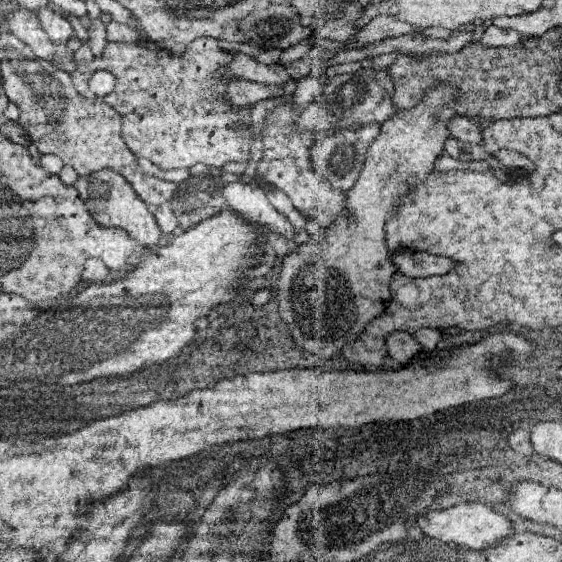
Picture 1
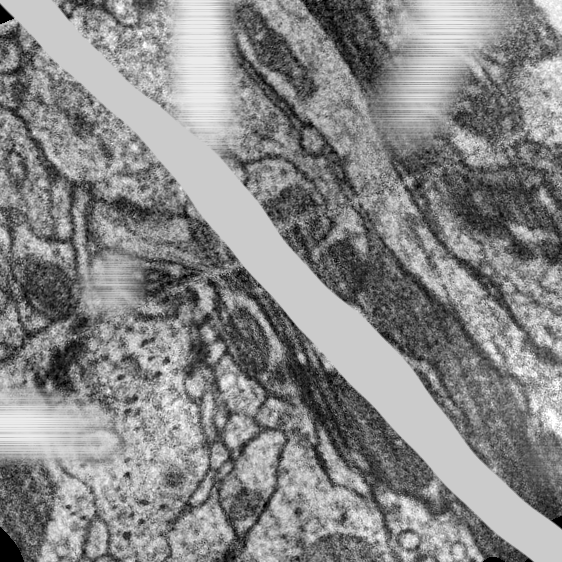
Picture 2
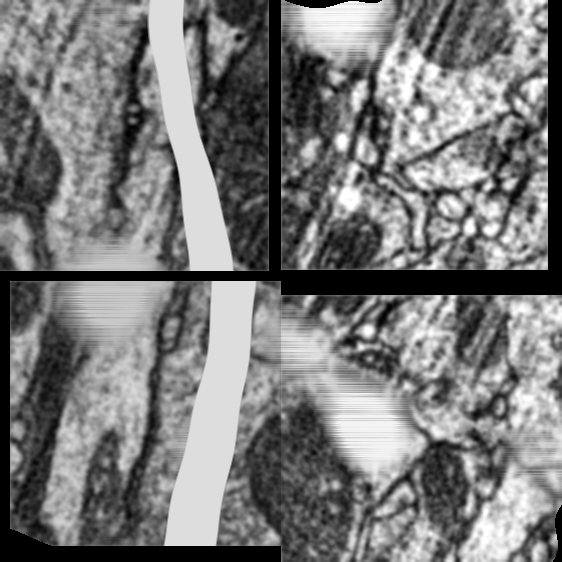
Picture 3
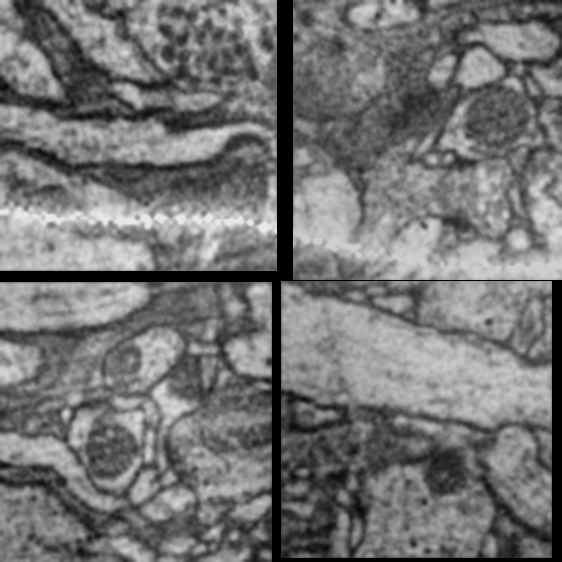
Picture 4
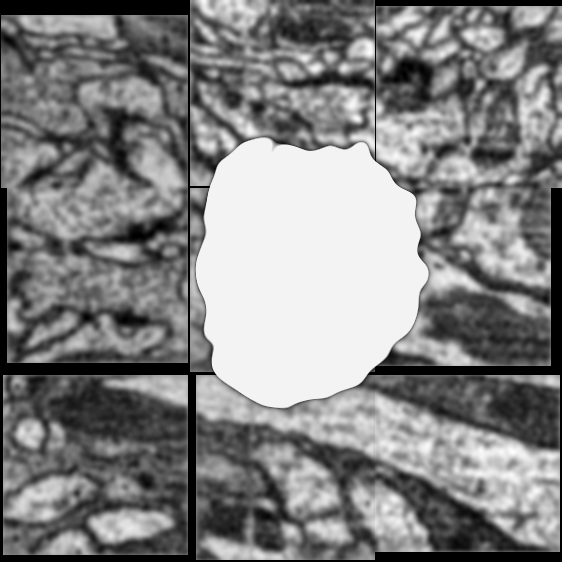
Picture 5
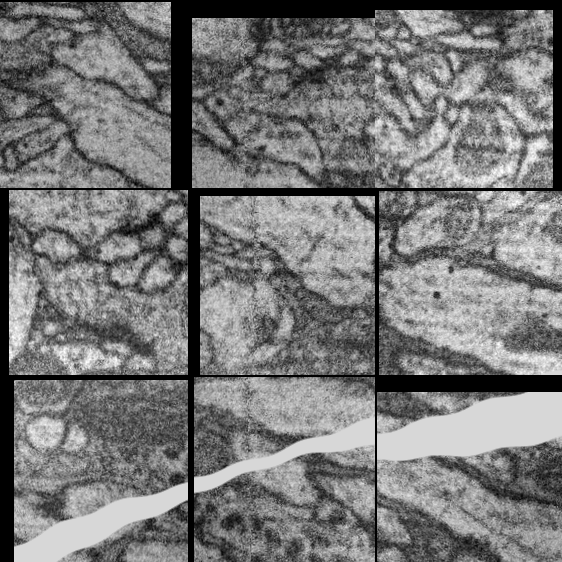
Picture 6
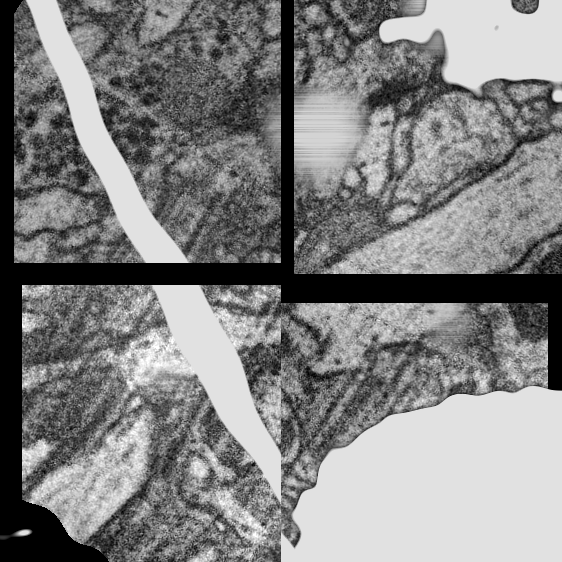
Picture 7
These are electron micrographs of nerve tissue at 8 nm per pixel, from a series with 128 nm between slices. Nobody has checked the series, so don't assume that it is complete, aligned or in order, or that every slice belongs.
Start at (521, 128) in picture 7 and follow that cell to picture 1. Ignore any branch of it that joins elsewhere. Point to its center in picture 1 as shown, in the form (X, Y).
(463, 129)

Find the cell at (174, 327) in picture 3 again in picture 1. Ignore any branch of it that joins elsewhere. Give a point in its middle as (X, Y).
(402, 349)

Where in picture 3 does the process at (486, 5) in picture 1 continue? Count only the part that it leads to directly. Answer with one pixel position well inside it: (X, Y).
(501, 527)

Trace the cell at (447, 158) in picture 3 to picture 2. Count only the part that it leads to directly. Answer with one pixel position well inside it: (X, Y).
(256, 469)

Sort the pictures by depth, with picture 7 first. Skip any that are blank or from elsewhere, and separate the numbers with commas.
7, 4, 6, 5, 1, 2, 3

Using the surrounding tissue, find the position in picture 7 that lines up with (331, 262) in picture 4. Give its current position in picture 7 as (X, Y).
(310, 240)

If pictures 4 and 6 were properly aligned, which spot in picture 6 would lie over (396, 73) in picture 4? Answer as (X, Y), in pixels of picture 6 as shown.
(134, 449)

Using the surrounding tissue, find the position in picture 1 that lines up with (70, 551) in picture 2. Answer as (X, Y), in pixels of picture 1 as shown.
(125, 8)

